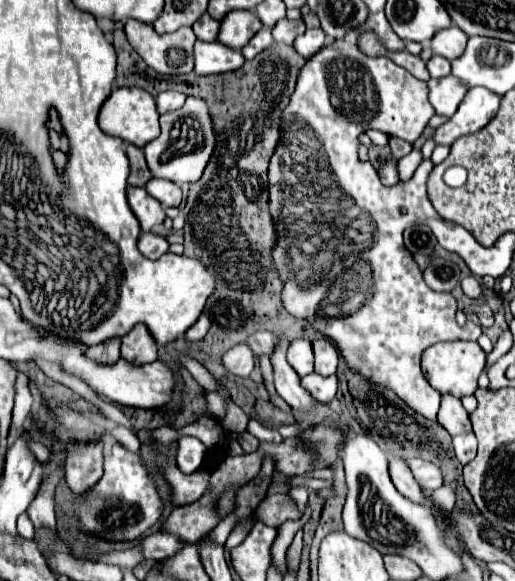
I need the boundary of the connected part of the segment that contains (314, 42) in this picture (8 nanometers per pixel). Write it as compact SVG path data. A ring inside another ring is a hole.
M308 29L304 35L300 35L296 41L294 41L294 49L304 57L314 57L324 45L326 45L326 35L322 29Z

